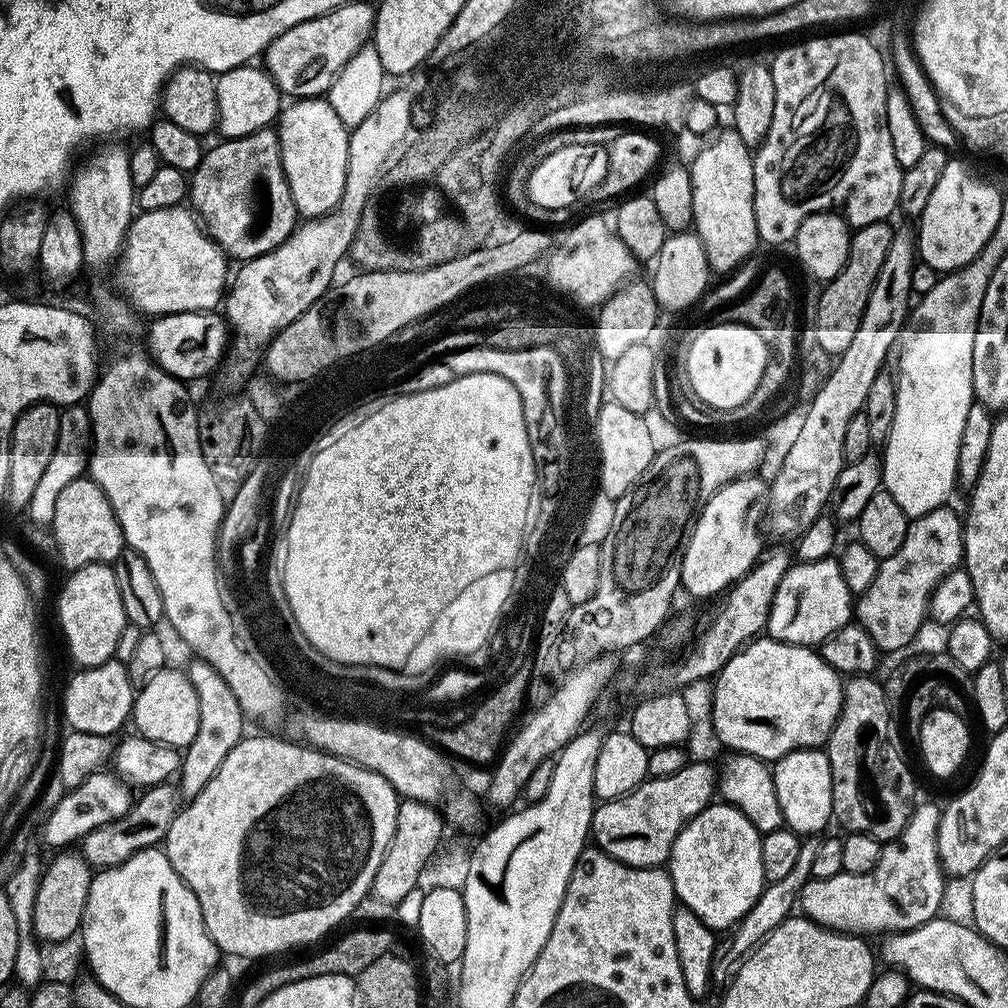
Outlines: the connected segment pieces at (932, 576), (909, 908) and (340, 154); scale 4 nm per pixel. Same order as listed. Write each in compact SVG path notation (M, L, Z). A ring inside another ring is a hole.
M952 506L935 508L926 514L915 517L908 525L908 533L894 554L883 557L879 561L874 582L870 582L870 590L858 597L854 604L854 612L858 622L867 629L877 649L881 653L896 652L904 648L920 632L924 624L924 616L929 615L930 605L937 588L954 569L961 567L964 558L964 525L962 516L952 509Z
M917 803L900 835L881 847L878 866L870 874L843 871L834 878L808 880L798 901L799 907L804 907L803 915L821 928L849 934L906 932L927 920L937 919L946 881L938 854L941 811L939 803Z
M300 98L278 117L281 165L299 215L326 217L343 197L347 178L349 129L324 98Z

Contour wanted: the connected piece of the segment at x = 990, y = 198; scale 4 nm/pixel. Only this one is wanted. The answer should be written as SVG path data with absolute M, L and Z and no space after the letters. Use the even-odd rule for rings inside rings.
M949 159L938 186L934 186L934 194L930 194L930 202L926 202L926 210L918 218L919 259L940 274L966 266L986 246L986 238L994 234L1001 199L1002 193L994 185L979 180L962 161Z

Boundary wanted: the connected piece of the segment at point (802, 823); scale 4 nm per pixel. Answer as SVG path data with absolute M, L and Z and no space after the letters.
M797 748L787 752L783 758L775 761L771 769L774 790L777 792L778 806L784 816L784 824L797 834L820 834L827 826L832 815L832 771L828 761L827 751L814 748Z

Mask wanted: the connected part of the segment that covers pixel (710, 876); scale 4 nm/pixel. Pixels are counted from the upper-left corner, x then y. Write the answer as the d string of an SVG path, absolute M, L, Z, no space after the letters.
M727 802L709 804L680 831L666 864L677 901L694 910L694 914L714 930L731 929L739 924L766 887L762 874L761 839L761 833L739 808L733 808Z

